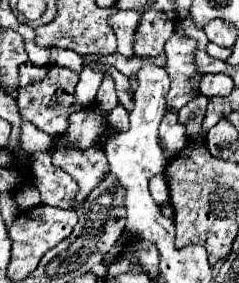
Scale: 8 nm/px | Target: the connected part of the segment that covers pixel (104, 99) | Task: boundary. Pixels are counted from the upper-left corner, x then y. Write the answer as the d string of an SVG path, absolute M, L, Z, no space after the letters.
M110 75L104 77L104 81L102 81L100 89L98 89L98 95L96 95L96 103L104 111L112 111L118 105L118 97L116 97L116 91L114 91L114 79Z

